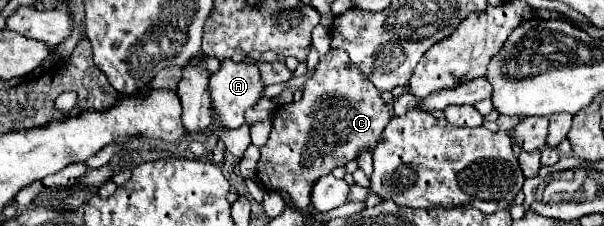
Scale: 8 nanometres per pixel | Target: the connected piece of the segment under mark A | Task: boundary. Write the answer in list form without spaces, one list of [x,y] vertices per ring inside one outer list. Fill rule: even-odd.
[[[226,59],[222,61],[220,71],[210,75],[210,89],[212,89],[212,111],[220,115],[220,123],[224,127],[238,129],[240,125],[244,125],[244,111],[260,101],[266,85],[262,83],[260,69],[256,63],[234,63],[232,59]]]

